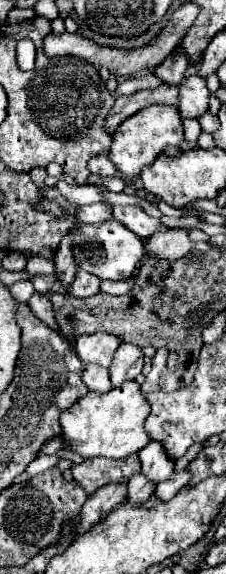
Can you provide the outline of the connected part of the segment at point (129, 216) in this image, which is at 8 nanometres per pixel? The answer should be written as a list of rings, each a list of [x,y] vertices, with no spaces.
[[[107,204],[107,206],[111,208],[111,214],[115,220],[125,224],[131,232],[135,232],[141,238],[149,238],[157,230],[165,230],[165,226],[157,218],[151,218],[139,206],[111,206],[111,204]]]

